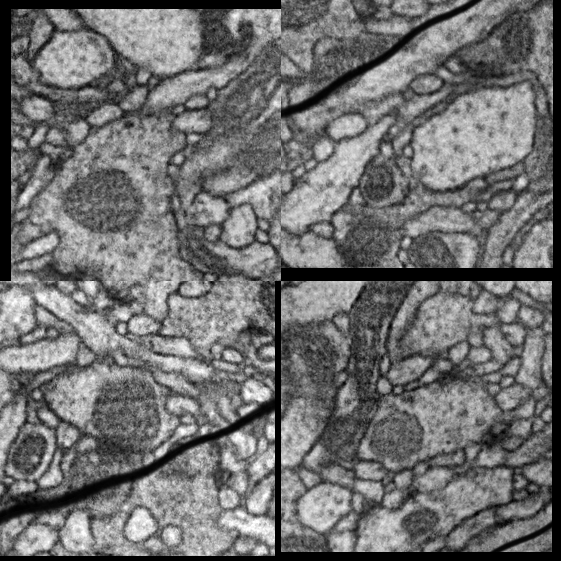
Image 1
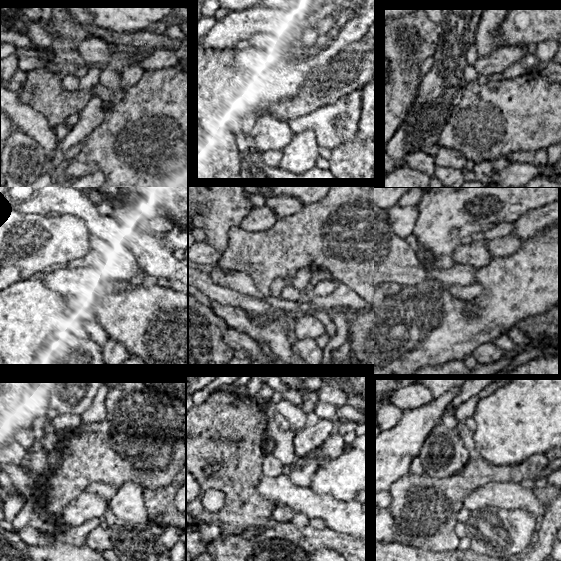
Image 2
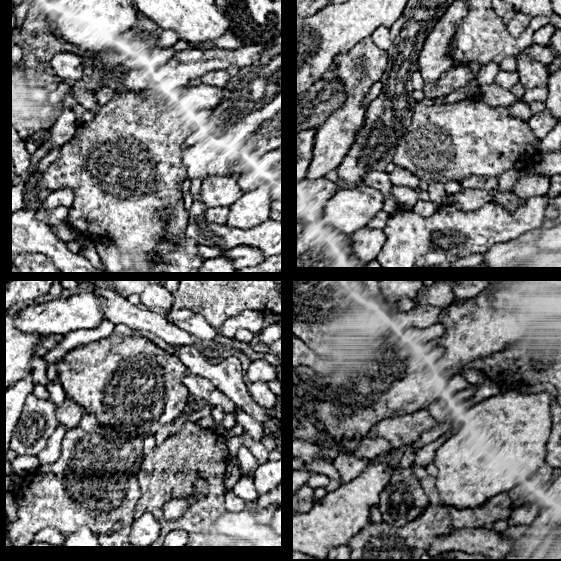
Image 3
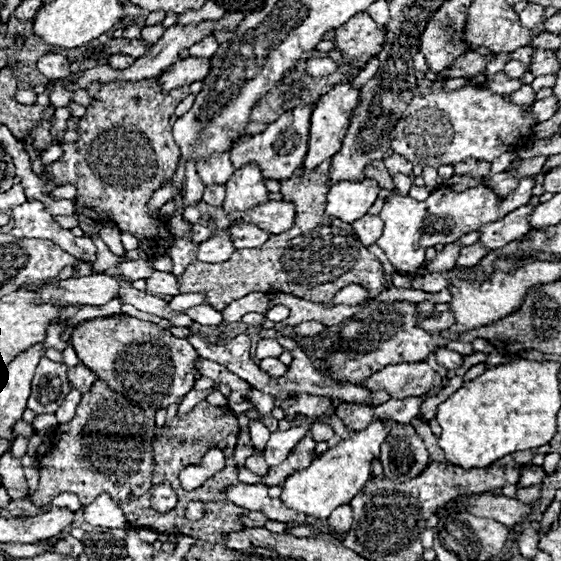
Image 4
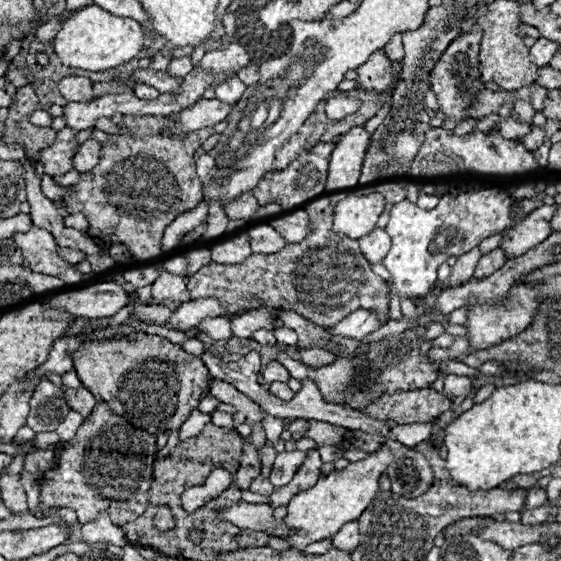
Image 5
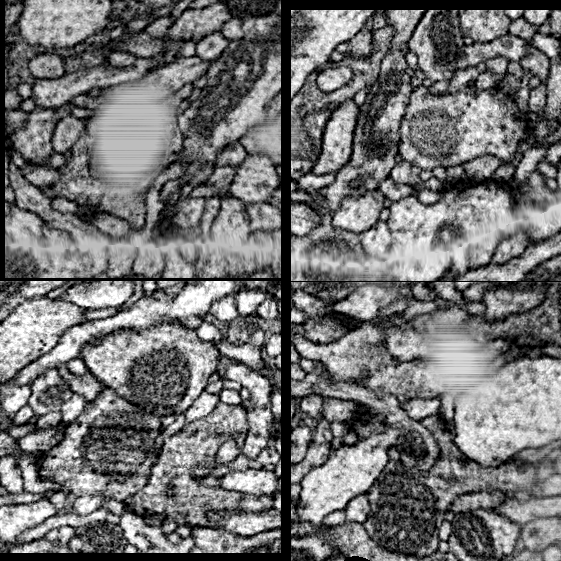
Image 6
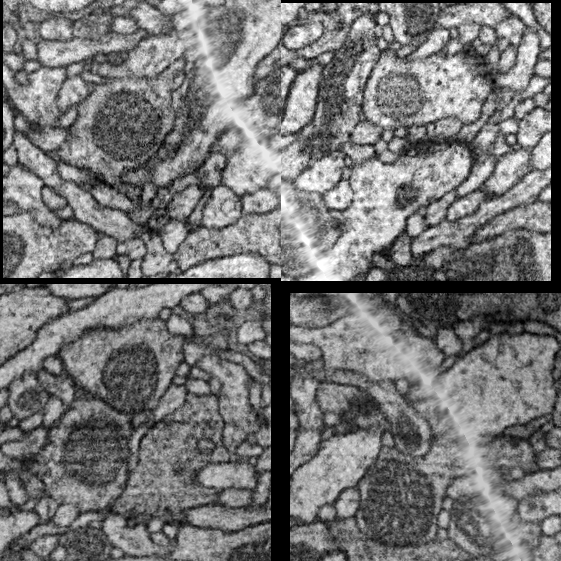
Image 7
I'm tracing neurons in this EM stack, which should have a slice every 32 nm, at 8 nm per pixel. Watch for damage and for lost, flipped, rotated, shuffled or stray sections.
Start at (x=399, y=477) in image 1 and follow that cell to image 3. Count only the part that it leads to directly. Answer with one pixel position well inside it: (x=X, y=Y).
(x=436, y=190)

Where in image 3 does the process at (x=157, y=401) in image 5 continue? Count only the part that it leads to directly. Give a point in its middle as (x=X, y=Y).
(x=132, y=382)

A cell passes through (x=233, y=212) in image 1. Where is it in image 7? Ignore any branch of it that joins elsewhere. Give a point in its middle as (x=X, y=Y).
(x=246, y=172)

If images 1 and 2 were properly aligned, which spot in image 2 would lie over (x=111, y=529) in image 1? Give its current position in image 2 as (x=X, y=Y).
(x=163, y=498)

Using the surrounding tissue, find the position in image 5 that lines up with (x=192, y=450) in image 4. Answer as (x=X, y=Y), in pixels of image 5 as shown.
(x=195, y=471)

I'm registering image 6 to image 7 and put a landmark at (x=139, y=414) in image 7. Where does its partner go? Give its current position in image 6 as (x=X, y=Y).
(x=167, y=419)

